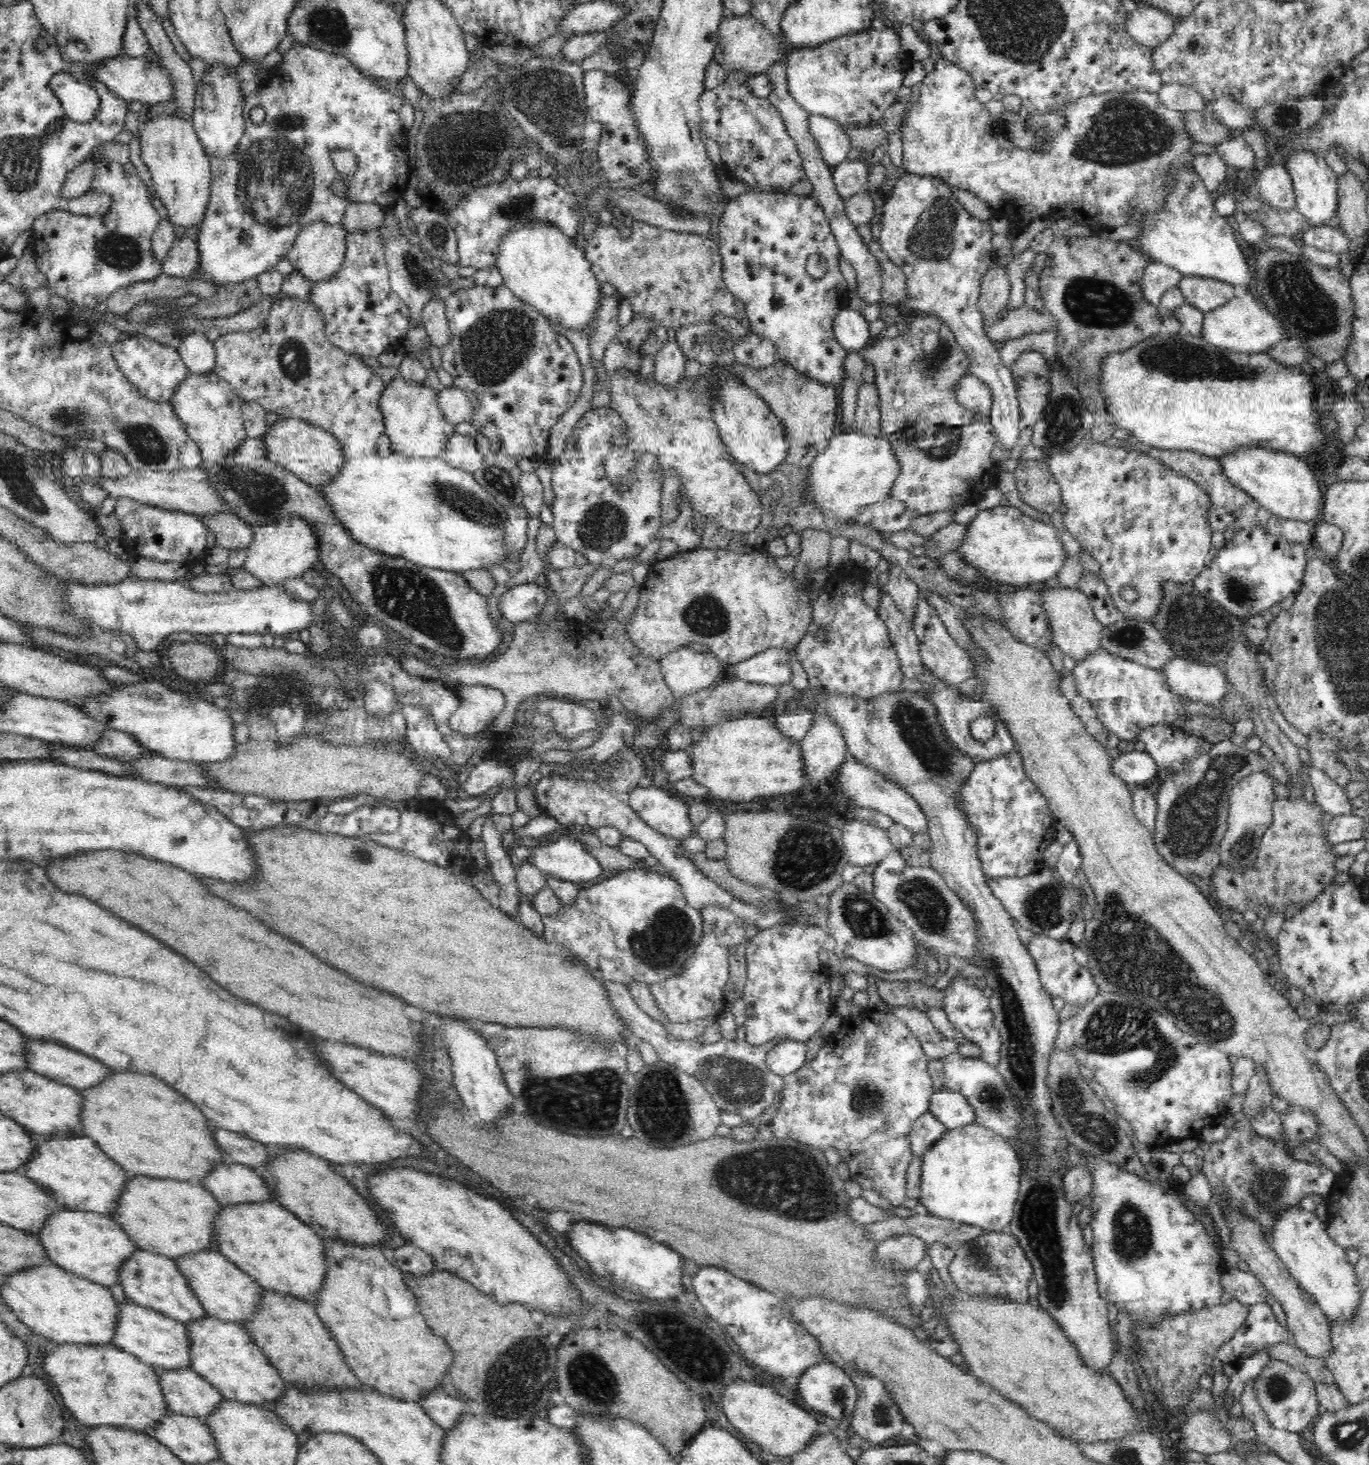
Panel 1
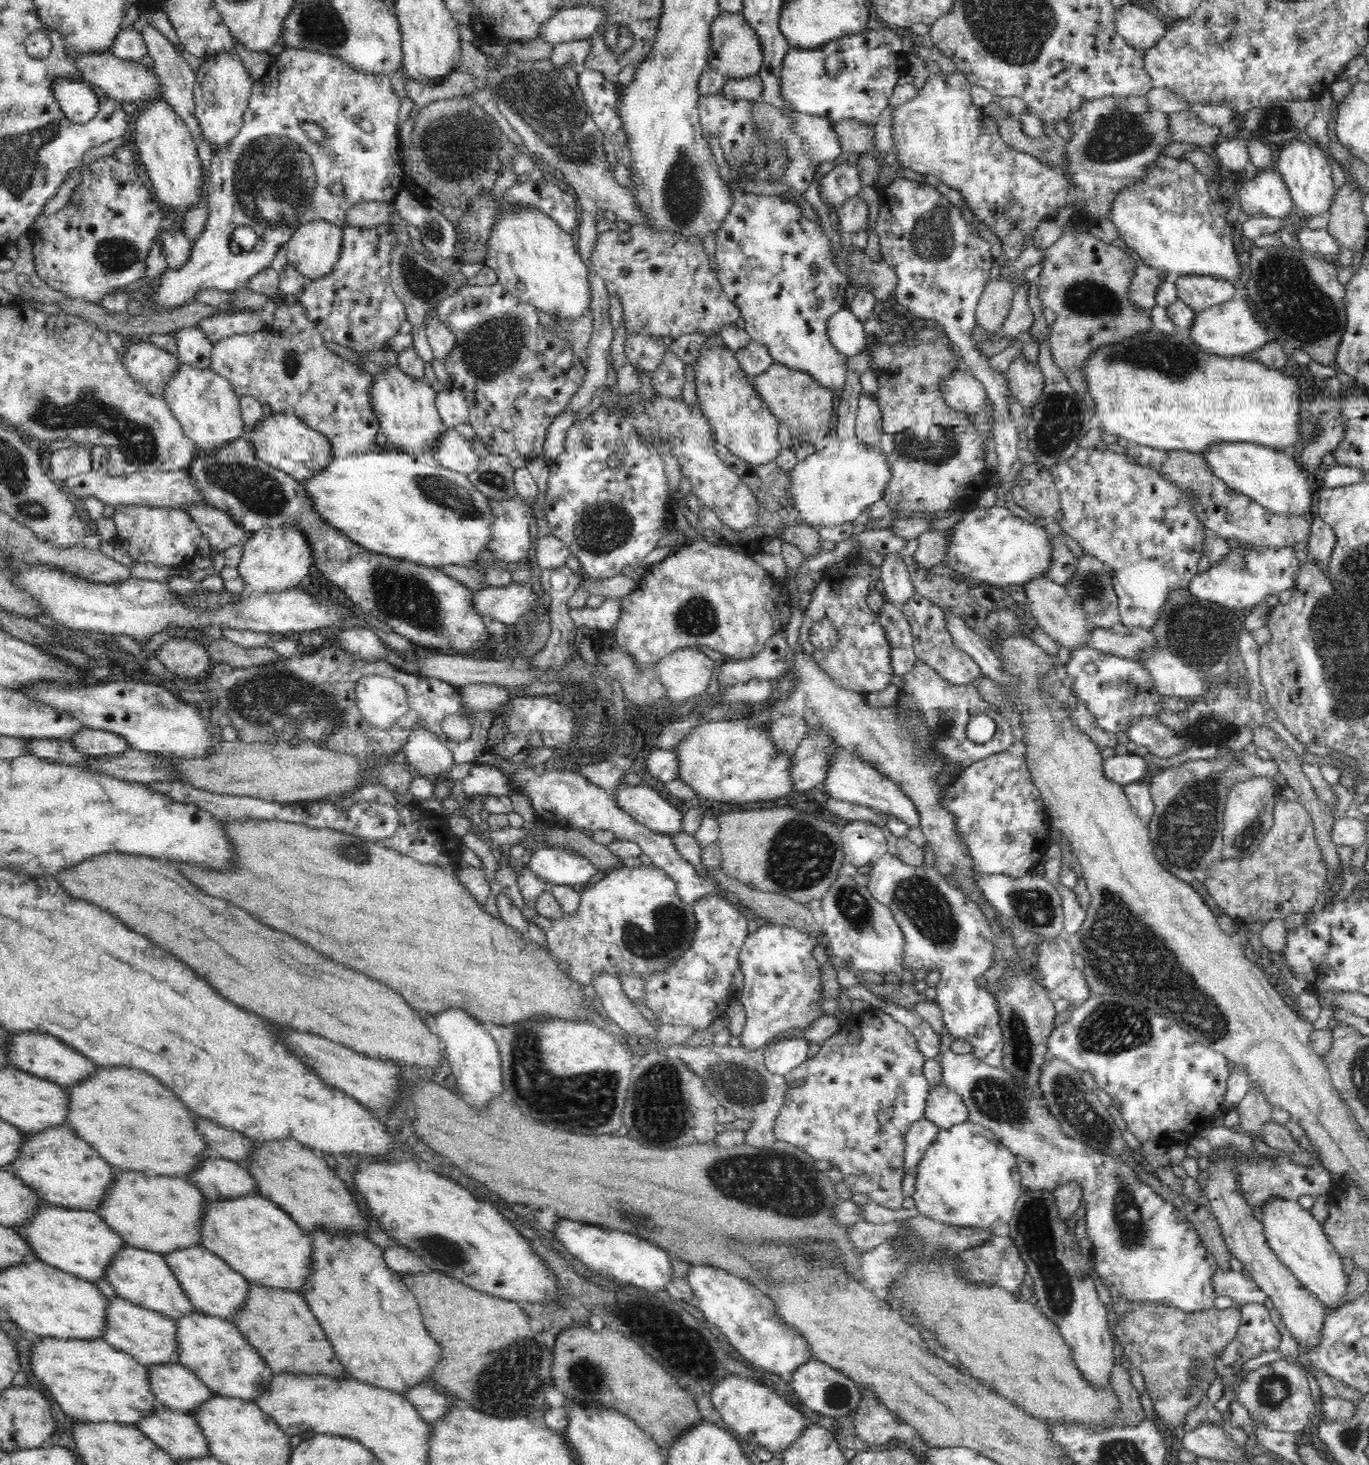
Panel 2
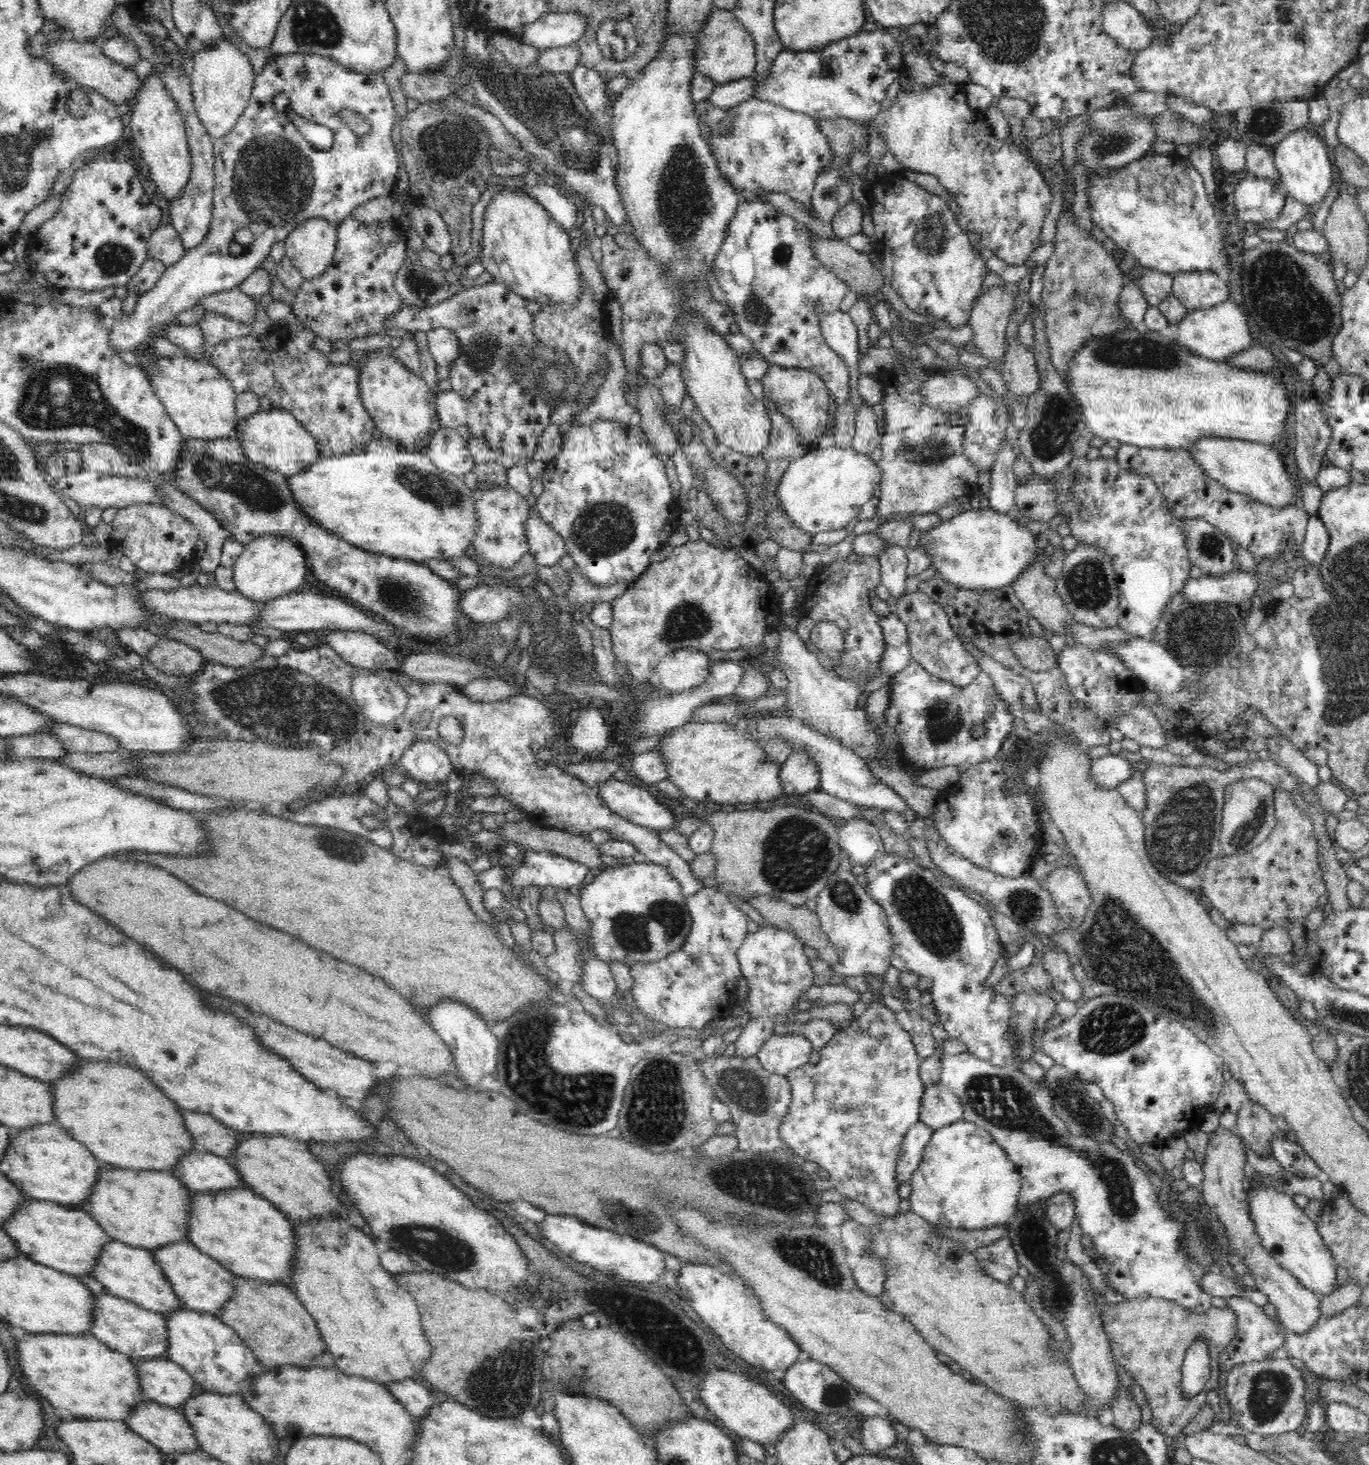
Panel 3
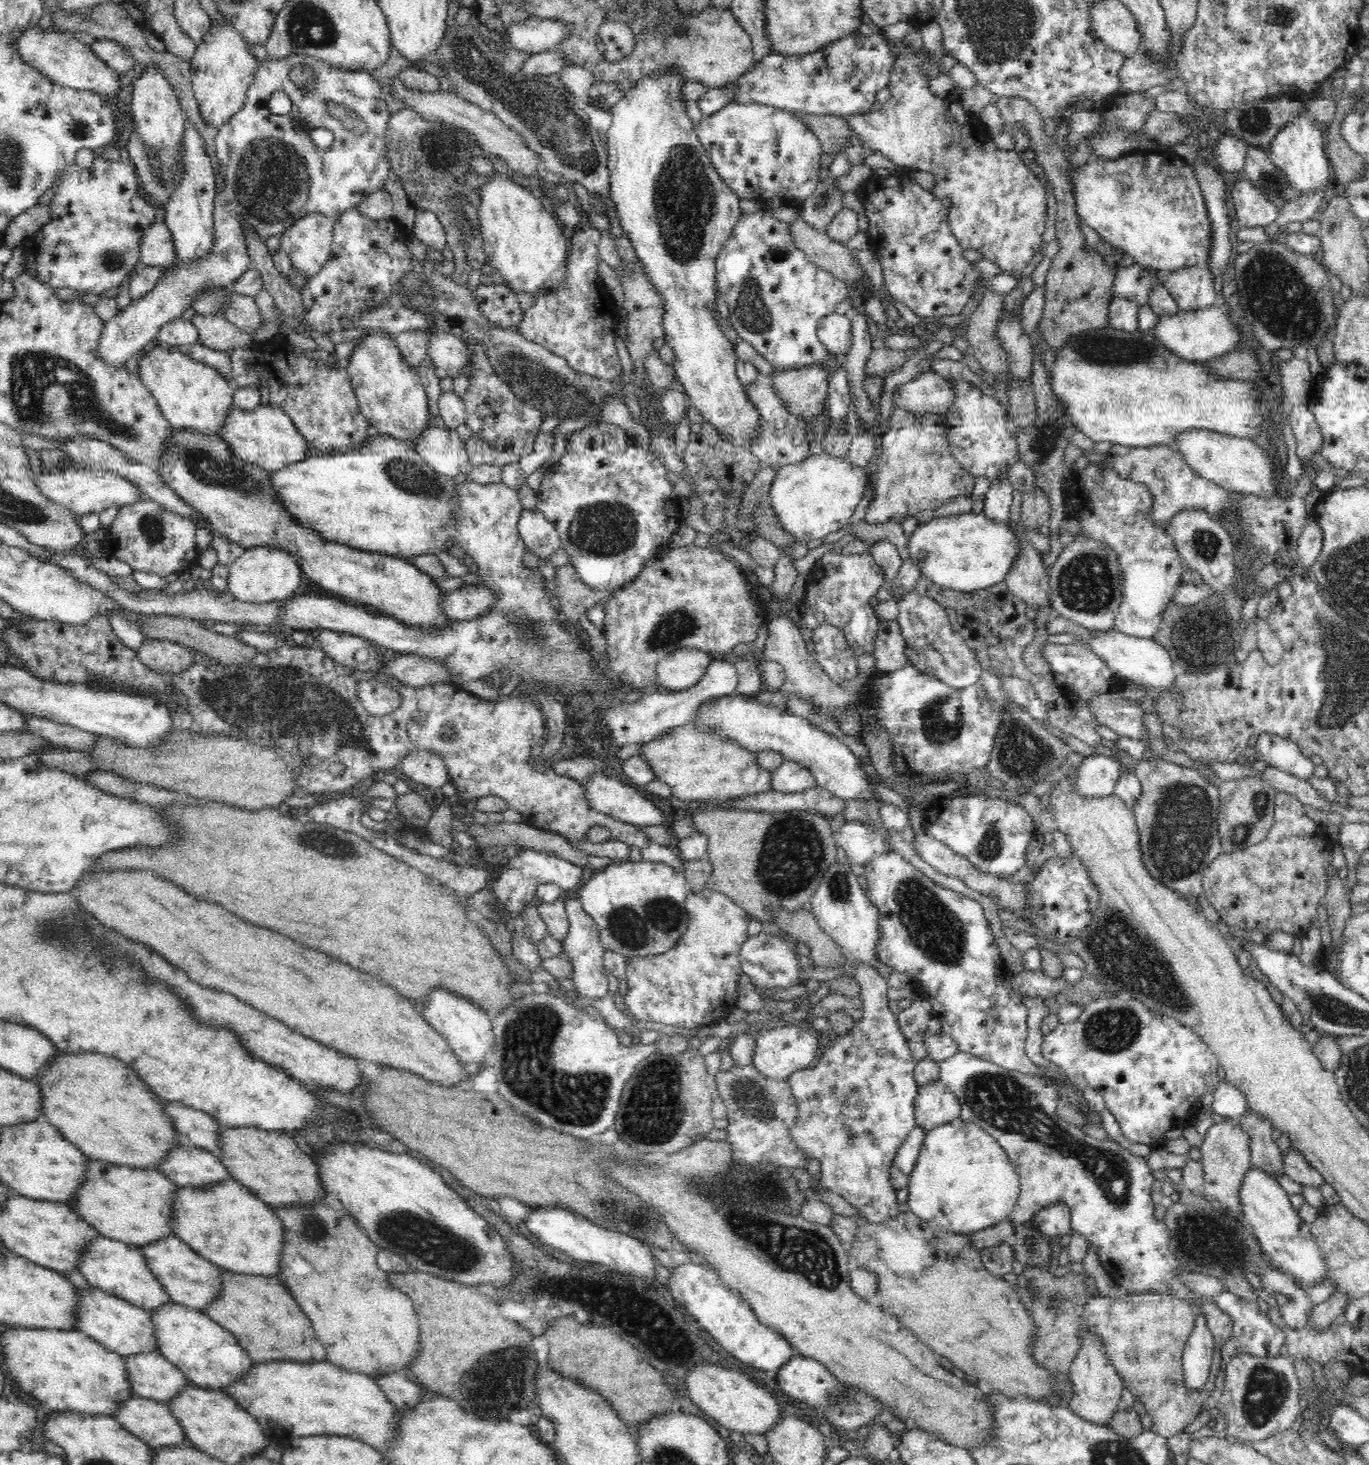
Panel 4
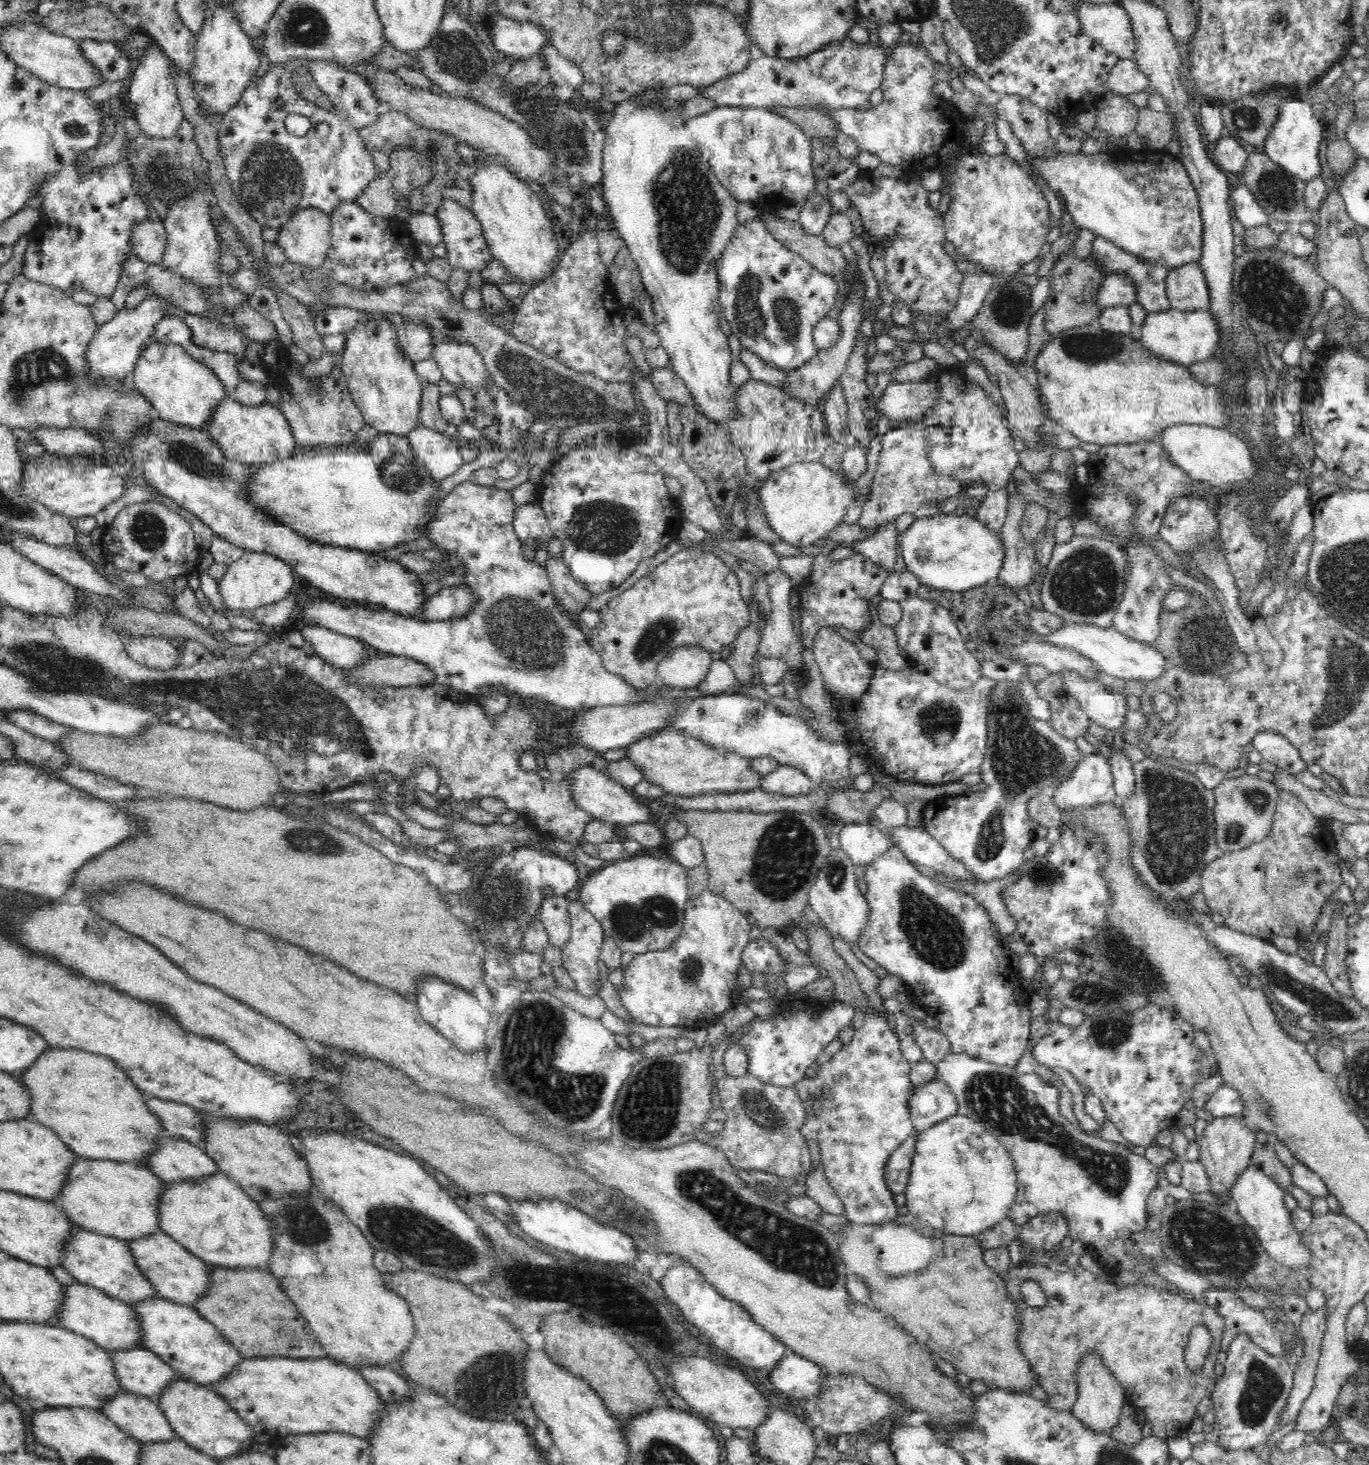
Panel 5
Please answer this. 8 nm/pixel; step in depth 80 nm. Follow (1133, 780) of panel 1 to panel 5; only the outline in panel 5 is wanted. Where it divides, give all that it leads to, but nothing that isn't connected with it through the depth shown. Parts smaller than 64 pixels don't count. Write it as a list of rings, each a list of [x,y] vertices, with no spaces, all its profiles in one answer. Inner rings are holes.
[[[1088,750],[1072,774],[1048,792],[1059,810],[1073,811],[1076,808],[1115,802],[1112,780],[1108,760]]]

